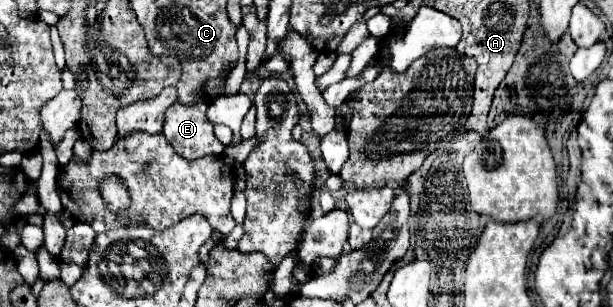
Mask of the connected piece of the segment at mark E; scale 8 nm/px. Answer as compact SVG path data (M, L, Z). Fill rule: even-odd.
M174 102L166 110L162 134L186 160L220 156L224 152L224 146L220 146L220 142L216 140L212 124L206 118L206 108L206 102L196 102L196 106Z

